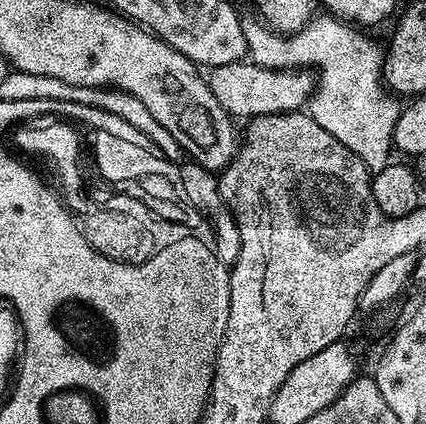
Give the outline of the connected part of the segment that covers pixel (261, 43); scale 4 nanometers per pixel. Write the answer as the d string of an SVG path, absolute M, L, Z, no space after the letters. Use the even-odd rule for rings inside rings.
M333 16L322 17L315 17L305 29L291 36L272 32L269 26L258 20L243 21L249 61L265 70L313 68L316 85L310 96L308 112L314 117L314 122L320 124L324 132L332 132L348 152L360 156L367 170L380 171L391 165L394 129L400 113L399 99L391 96L384 85L383 47L378 47L366 32L358 32L362 34L355 38L346 38L347 23Z

